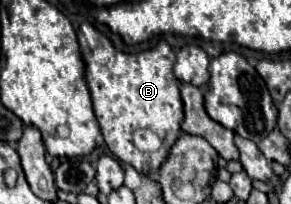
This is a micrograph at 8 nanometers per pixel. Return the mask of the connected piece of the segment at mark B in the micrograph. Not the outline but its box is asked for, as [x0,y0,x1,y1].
[78,23,184,179]

